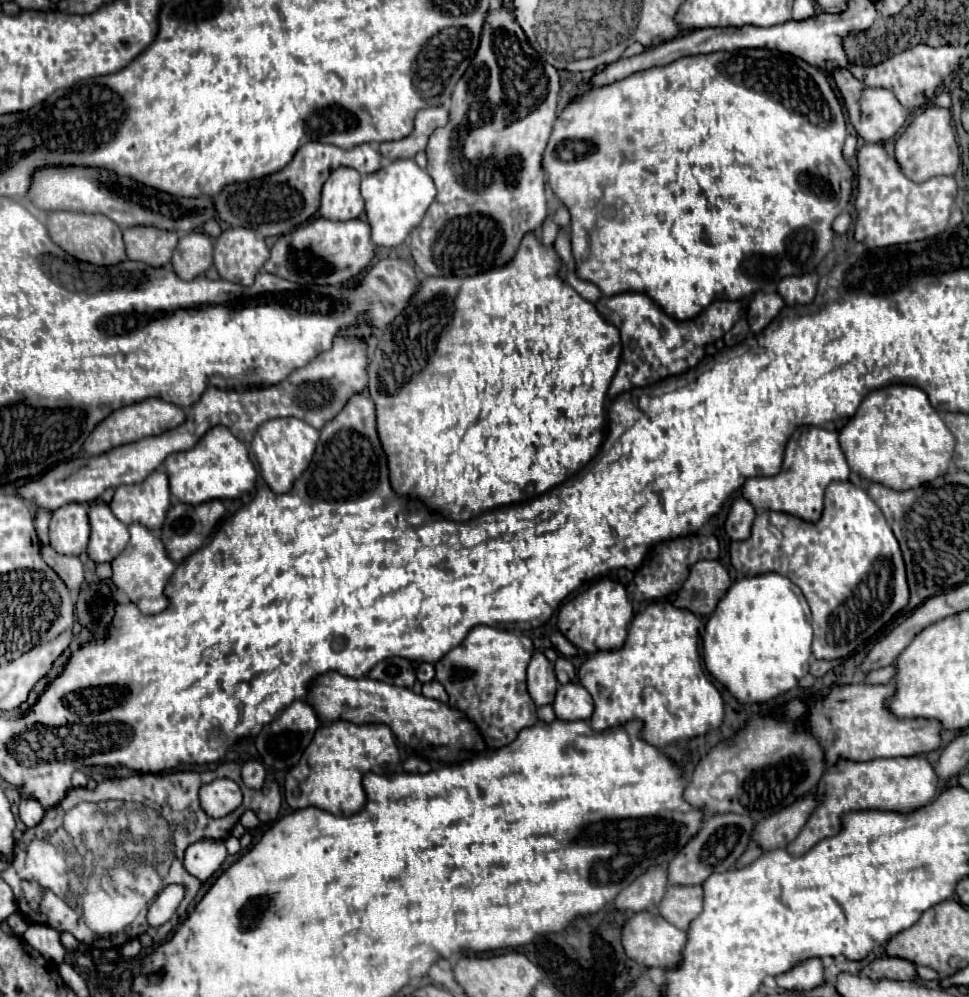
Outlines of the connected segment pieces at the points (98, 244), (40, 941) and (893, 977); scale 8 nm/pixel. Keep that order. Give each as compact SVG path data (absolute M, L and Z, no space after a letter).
M52 211L46 221L50 239L68 251L72 257L96 265L116 265L126 259L122 229L112 223L106 215L88 215L88 213L74 213L74 211Z
M30 925L24 933L24 939L30 947L36 947L48 961L60 965L64 959L64 947L60 943L60 933L46 925Z
M876 959L872 961L864 971L864 977L872 979L872 981L880 981L880 979L890 979L890 981L916 981L918 979L918 971L916 965L906 961L906 959Z

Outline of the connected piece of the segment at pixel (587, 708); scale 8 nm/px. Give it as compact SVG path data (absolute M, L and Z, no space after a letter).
M566 683L560 685L552 707L558 719L578 721L578 719L590 719L594 711L594 701L592 695L580 683Z

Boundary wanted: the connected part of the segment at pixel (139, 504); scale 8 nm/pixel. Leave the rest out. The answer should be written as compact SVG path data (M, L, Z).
M152 471L140 485L120 485L110 503L122 523L142 523L150 531L160 531L168 507L170 491L164 471Z

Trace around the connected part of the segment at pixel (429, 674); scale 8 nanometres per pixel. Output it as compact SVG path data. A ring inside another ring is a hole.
M420 663L416 675L418 675L418 681L420 681L420 683L432 681L432 679L434 679L434 665L432 665L432 663Z

